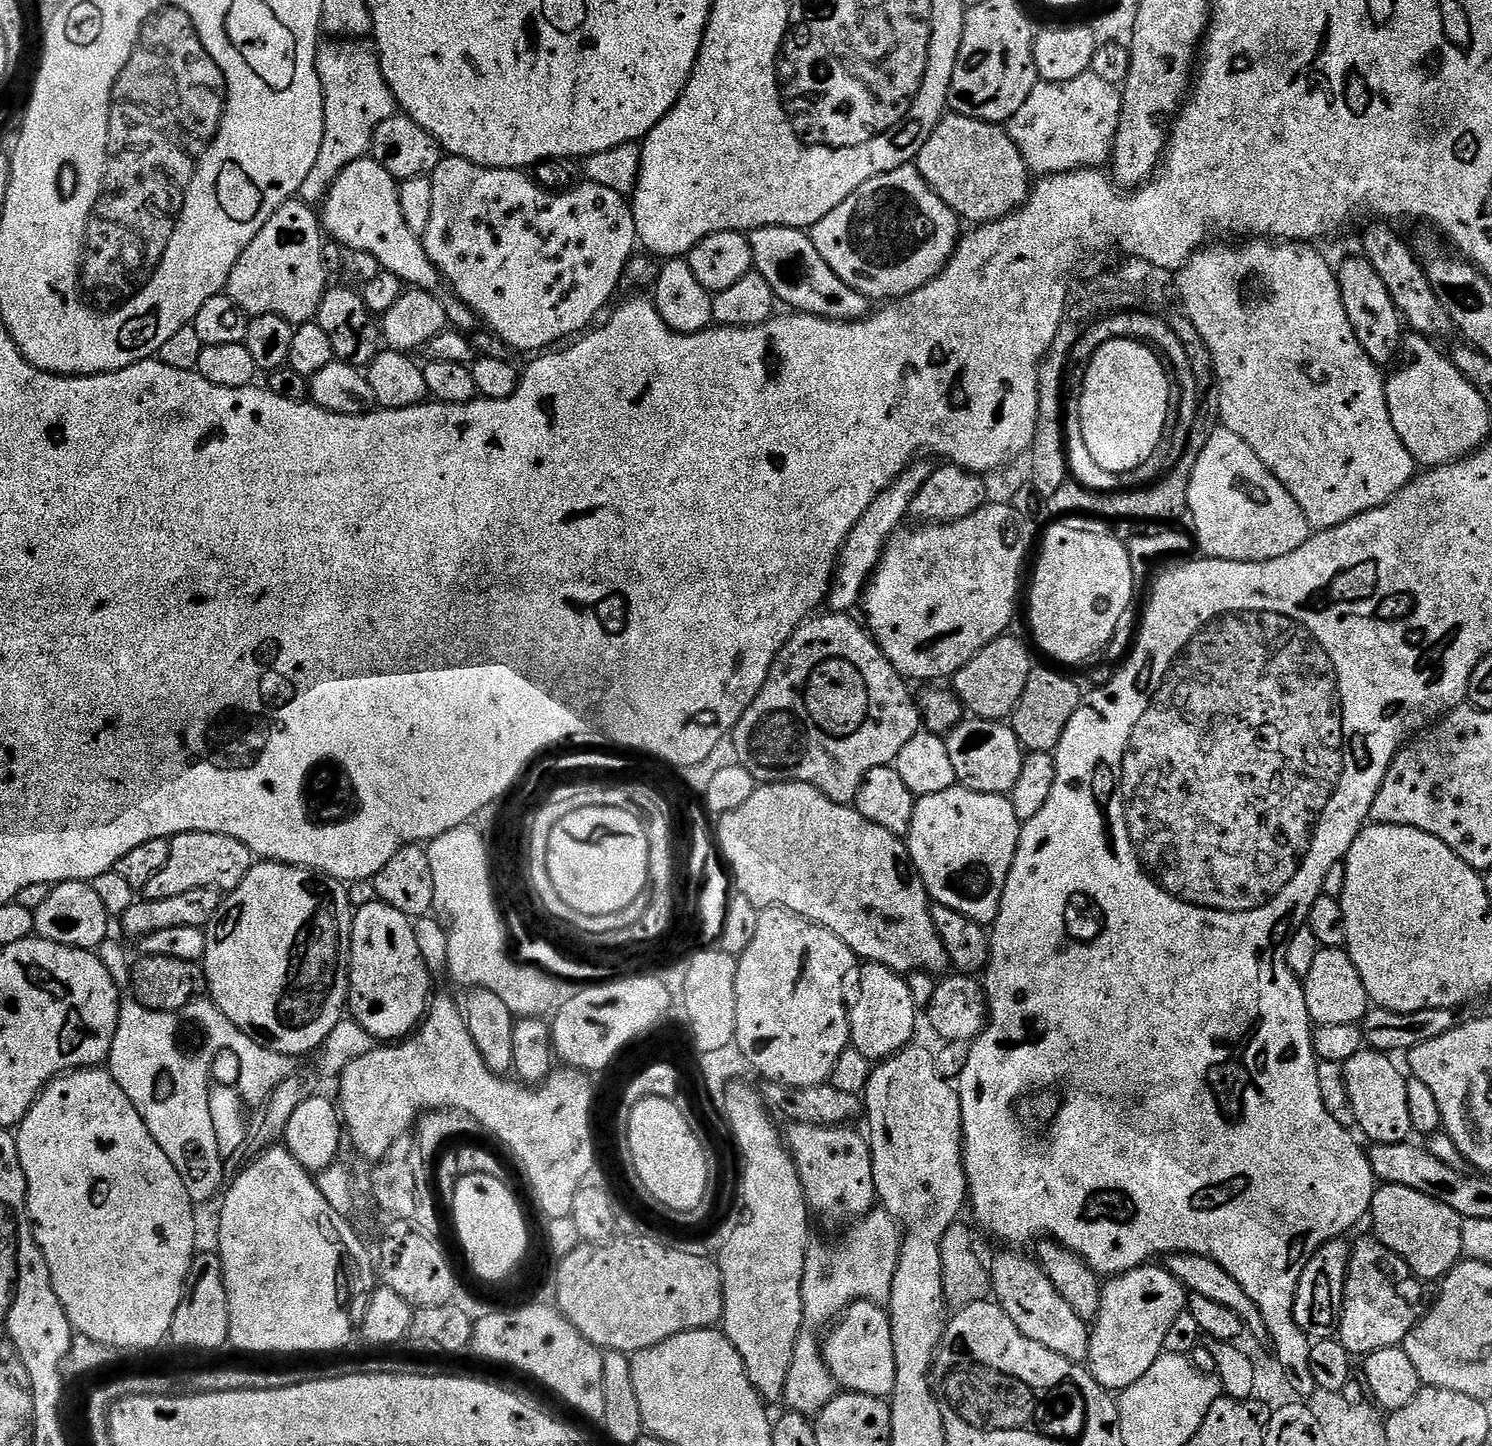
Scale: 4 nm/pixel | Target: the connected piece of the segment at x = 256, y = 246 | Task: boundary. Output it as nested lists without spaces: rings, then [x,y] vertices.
[[[299,198],[287,200],[272,215],[270,222],[258,230],[258,238],[246,246],[242,258],[238,258],[234,270],[230,270],[226,295],[249,317],[274,314],[288,320],[293,326],[315,321],[316,311],[324,301],[324,293],[330,284],[328,272],[324,269],[324,240],[326,241],[326,236],[317,209]]]

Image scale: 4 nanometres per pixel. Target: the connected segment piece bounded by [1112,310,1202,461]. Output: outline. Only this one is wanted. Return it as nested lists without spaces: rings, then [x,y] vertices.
[[[1149,310],[1120,311],[1112,315],[1120,324],[1112,324],[1112,339],[1139,338],[1149,348],[1155,350],[1164,361],[1170,379],[1174,385],[1174,418],[1169,418],[1164,427],[1164,437],[1167,440],[1176,440],[1176,452],[1172,457],[1177,461],[1182,458],[1188,442],[1192,423],[1196,417],[1196,409],[1200,407],[1202,399],[1198,386],[1195,384],[1194,372],[1191,369],[1189,355],[1183,346],[1182,338],[1171,323],[1164,321],[1163,315]]]

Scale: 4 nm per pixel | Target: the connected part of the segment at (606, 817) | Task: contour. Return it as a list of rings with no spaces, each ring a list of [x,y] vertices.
[[[583,808],[566,814],[550,834],[548,869],[558,898],[583,916],[614,914],[646,892],[650,850],[644,820],[626,808]]]

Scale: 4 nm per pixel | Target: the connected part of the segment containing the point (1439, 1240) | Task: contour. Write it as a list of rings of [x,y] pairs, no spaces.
[[[1380,1184],[1372,1199],[1370,1221],[1375,1239],[1381,1240],[1394,1254],[1398,1254],[1410,1266],[1421,1282],[1443,1281],[1444,1277],[1460,1263],[1462,1250],[1462,1226],[1464,1220],[1446,1202],[1438,1202],[1418,1190],[1406,1186]]]

